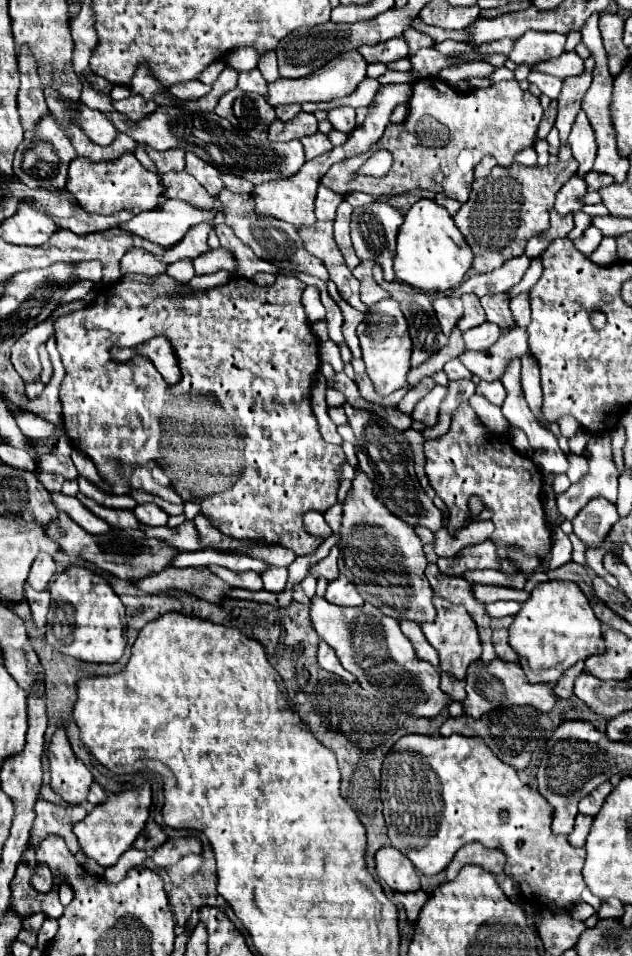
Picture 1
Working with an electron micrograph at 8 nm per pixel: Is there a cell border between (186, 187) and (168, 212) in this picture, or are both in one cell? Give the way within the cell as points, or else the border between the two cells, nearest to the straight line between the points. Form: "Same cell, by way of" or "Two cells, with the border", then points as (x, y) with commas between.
Two cells, with the border (163, 199), (177, 198), (186, 201), (187, 203), (190, 203), (193, 207), (202, 208), (202, 210), (207, 211), (214, 211), (214, 219), (210, 222)

